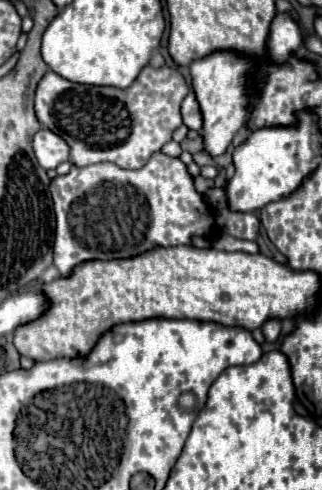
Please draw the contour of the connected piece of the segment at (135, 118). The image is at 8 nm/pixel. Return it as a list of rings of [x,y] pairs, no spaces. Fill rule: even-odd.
[[[144,66],[128,90],[74,84],[48,70],[36,88],[36,116],[44,128],[68,142],[76,166],[114,162],[134,170],[142,168],[154,152],[172,140],[172,132],[182,124],[180,102],[186,94],[184,78],[168,66],[160,70]]]

